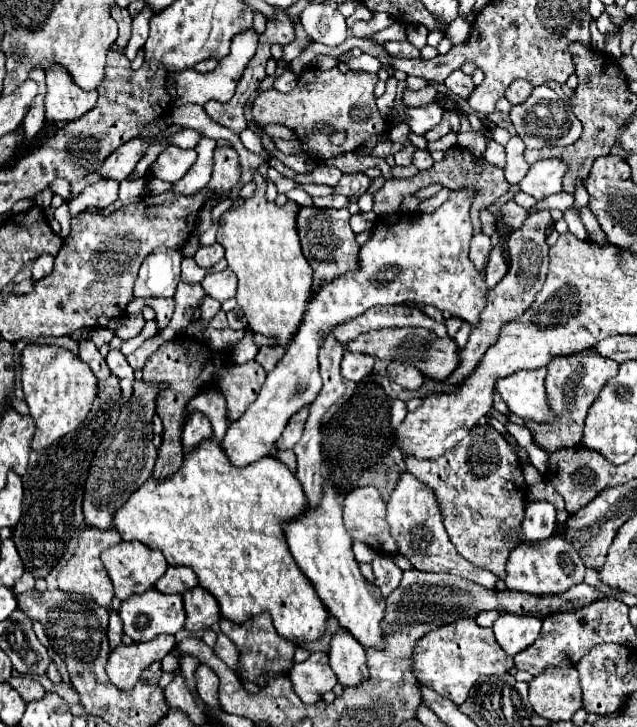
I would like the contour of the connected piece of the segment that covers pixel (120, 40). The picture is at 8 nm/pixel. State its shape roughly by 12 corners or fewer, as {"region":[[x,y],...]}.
{"region":[[111,9],[119,25],[117,45],[123,49],[131,37],[129,9]]}

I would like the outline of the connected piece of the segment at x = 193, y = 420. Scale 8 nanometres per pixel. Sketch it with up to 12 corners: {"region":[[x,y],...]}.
{"region":[[191,411],[183,427],[183,449],[213,435],[209,419]]}

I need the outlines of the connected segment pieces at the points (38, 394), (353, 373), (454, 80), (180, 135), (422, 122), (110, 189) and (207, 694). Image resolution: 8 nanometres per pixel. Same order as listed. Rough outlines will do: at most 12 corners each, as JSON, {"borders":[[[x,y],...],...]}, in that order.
{"borders":[[[27,345],[21,385],[33,449],[89,413],[97,377],[79,355]],[[345,351],[341,375],[361,381],[371,373],[373,355]],[[461,69],[447,77],[445,85],[455,95],[469,99],[475,91],[471,75]],[[191,129],[165,137],[169,145],[193,149],[201,135]],[[439,103],[407,109],[407,123],[415,135],[425,135],[441,123]],[[99,179],[69,201],[71,215],[117,201],[119,181]],[[207,665],[195,671],[197,693],[217,707],[219,677]]]}

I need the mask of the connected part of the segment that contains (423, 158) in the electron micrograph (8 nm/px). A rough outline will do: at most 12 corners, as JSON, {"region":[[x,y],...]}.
{"region":[[417,151],[413,165],[417,169],[433,167],[429,151]]}

